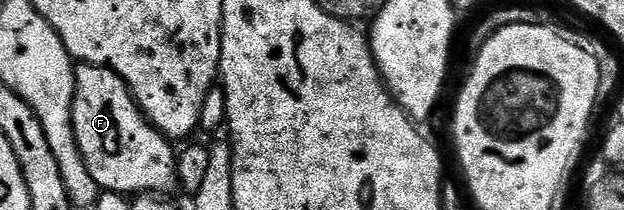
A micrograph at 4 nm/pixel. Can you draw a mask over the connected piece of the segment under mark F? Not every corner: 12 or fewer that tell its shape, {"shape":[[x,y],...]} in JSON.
{"shape":[[110,68],[73,74],[73,133],[98,189],[169,194],[174,145]]}

